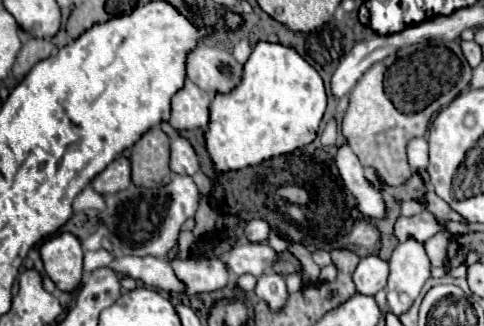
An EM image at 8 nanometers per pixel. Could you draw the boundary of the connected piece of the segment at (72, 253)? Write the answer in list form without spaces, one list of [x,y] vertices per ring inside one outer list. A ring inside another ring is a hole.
[[[58,234],[46,240],[40,248],[46,274],[60,292],[74,292],[82,280],[82,244],[70,234]]]

